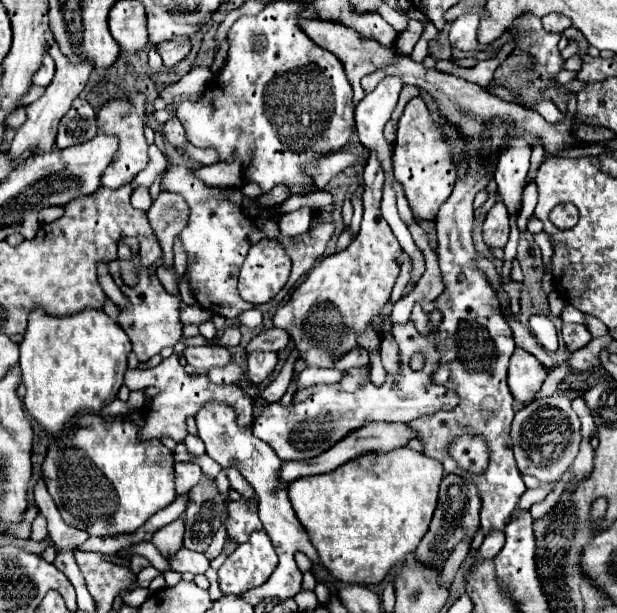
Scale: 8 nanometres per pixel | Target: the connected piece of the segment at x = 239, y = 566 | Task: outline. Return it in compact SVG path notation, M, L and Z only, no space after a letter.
M254 530L220 566L218 584L224 594L240 594L264 584L276 568L276 552L266 530Z

